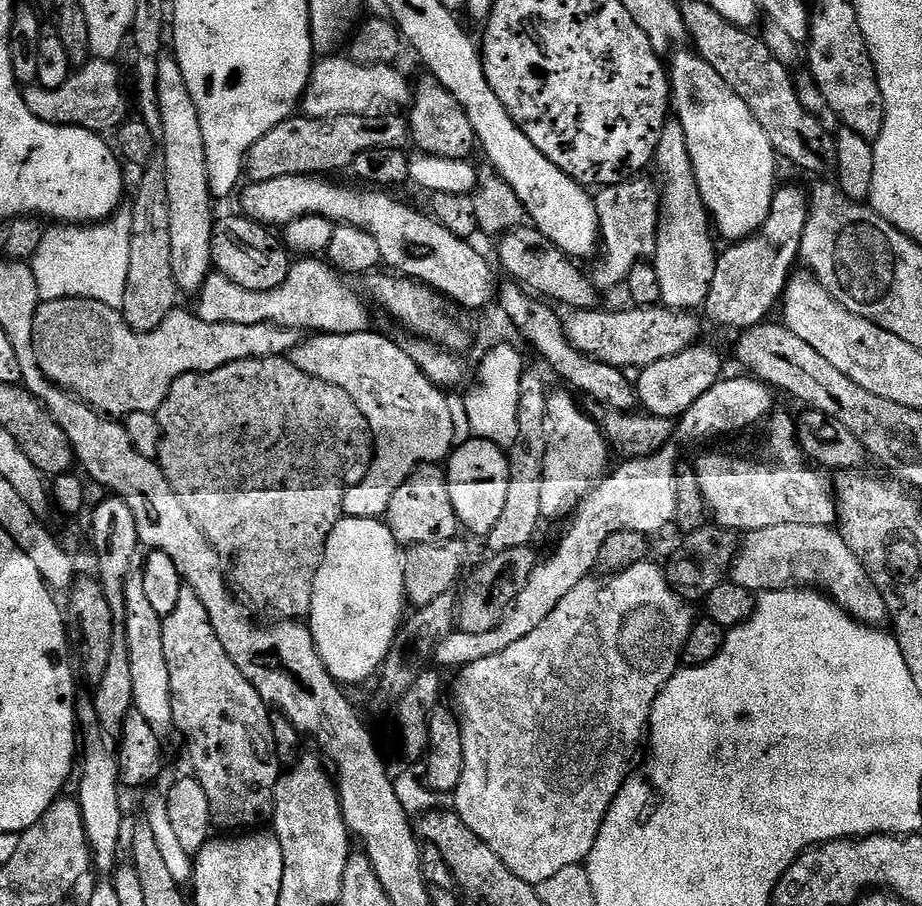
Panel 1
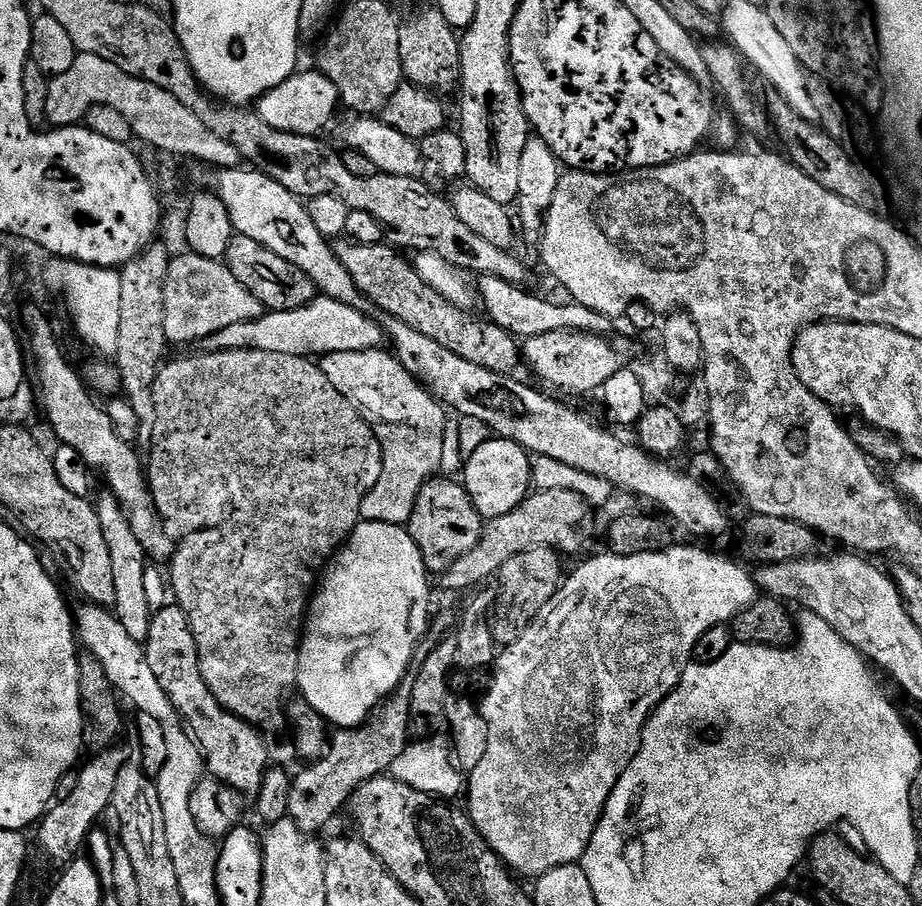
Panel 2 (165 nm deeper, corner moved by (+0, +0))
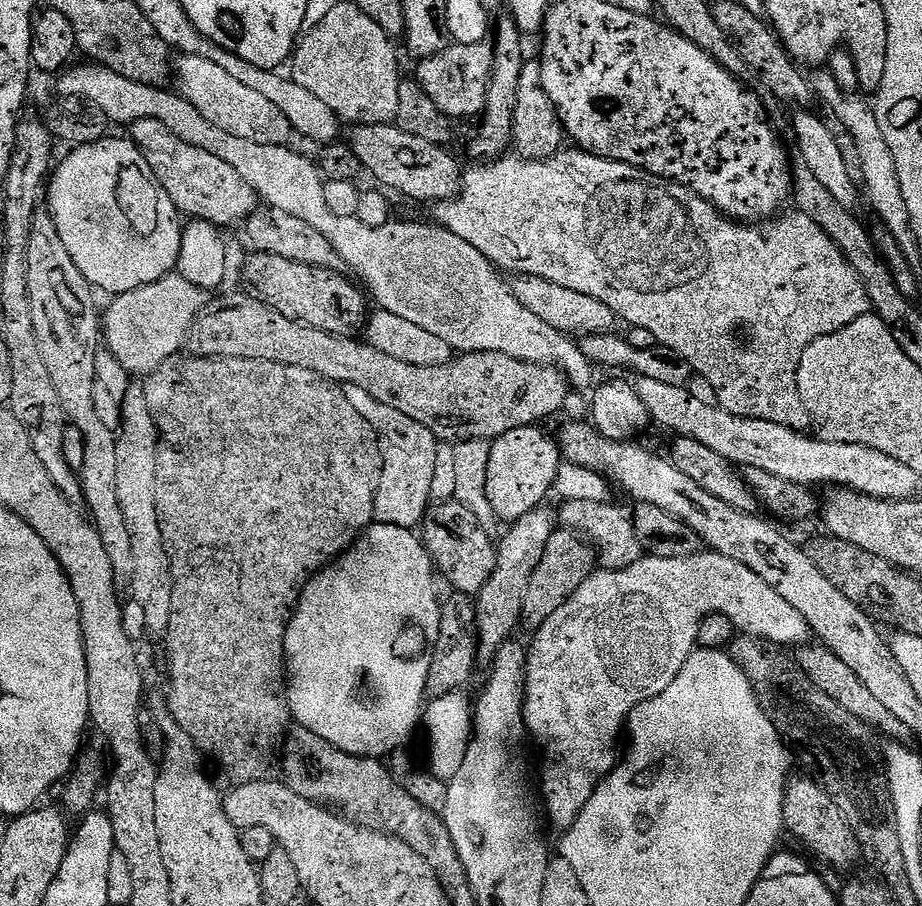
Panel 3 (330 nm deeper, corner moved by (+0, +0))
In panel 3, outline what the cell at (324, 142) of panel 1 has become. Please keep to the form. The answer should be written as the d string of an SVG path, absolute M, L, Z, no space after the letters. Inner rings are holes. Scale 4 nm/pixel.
M449 43L444 52L433 56L425 56L414 72L414 78L426 90L426 98L442 110L449 120L459 122L479 117L484 111L486 94L492 81L492 67L494 66L494 50L492 44L457 44Z

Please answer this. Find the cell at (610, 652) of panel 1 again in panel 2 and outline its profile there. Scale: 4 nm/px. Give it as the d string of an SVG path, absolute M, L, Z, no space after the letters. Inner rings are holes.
M673 546L667 548L665 552L655 552L654 554L634 554L633 556L614 556L611 554L603 554L604 556L592 556L585 564L580 564L576 569L567 573L566 579L561 583L560 589L554 594L554 598L550 598L550 602L546 602L546 606L542 606L540 613L534 618L534 622L526 630L526 634L522 634L522 638L518 638L518 642L507 645L495 657L494 669L496 673L492 676L492 685L488 688L488 693L484 696L484 701L479 701L478 707L482 718L486 722L486 752L482 755L482 760L478 762L470 771L470 775L466 780L466 797L468 796L468 804L466 803L466 811L472 824L480 831L480 836L486 843L492 847L492 851L504 861L505 865L513 873L519 874L521 877L532 876L538 878L542 874L546 874L550 870L554 870L558 866L566 866L567 864L575 864L583 861L584 852L590 846L590 838L594 838L594 830L598 826L598 822L602 818L602 814L606 810L606 802L610 798L610 794L614 790L614 786L618 786L618 782L622 778L622 774L630 766L630 762L638 754L640 743L642 742L642 734L644 733L644 724L648 717L669 694L675 690L680 681L680 675L688 669L688 665L693 663L692 651L694 650L694 642L698 642L698 638L702 638L702 634L706 634L706 630L710 630L716 624L728 624L734 617L744 608L748 608L758 599L758 589L751 571L747 572L744 568L739 568L732 560L727 560L724 556L711 556L708 552L703 552L700 548L679 548Z

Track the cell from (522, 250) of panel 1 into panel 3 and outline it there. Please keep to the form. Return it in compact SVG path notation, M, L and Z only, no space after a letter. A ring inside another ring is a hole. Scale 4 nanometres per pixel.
M357 124L351 129L350 143L364 172L372 175L385 189L393 188L420 204L435 206L441 200L454 200L460 195L462 167L448 153L443 144L426 142L426 138L414 138L406 130L391 124Z

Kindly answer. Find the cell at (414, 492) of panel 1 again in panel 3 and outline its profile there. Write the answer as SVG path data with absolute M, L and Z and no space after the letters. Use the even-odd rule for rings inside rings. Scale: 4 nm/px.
M453 498L450 500L441 500L433 503L427 514L424 515L422 525L422 539L424 549L427 550L429 558L431 558L435 571L441 577L445 576L456 592L465 592L467 596L475 597L477 592L482 590L483 586L490 579L490 574L494 574L494 566L496 565L496 544L494 543L493 533L489 529L482 526L482 522L478 522L478 518L474 516L473 511L468 510L466 506L462 506L459 500Z

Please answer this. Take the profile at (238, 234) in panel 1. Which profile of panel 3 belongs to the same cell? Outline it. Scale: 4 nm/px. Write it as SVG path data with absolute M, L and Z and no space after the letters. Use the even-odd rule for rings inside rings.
M257 252L247 257L244 264L244 280L248 283L247 291L258 302L286 314L286 318L296 320L318 330L326 330L335 336L352 336L365 327L369 315L369 301L361 285L347 280L343 271L334 268L315 268L302 266L302 262L290 262L274 254Z

